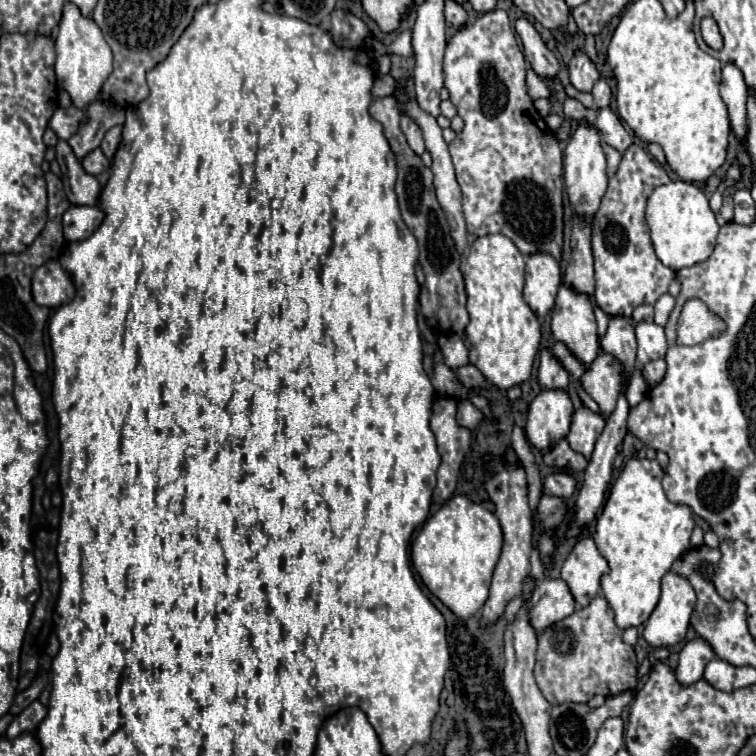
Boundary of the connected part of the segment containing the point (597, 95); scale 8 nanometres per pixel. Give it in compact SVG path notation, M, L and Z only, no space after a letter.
M598 80L598 82L596 82L596 86L592 88L592 94L594 94L594 104L596 104L598 108L610 106L612 90L610 90L610 86L608 86L604 80Z

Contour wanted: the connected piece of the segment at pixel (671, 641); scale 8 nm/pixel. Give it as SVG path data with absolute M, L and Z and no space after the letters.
M668 572L662 578L660 600L644 626L644 640L650 646L674 646L682 642L686 638L694 604L696 594L690 582Z

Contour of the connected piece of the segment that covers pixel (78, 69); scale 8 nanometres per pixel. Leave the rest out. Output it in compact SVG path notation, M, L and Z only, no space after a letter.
M66 2L56 36L56 78L60 78L60 84L72 96L74 106L84 108L96 100L102 84L110 74L112 50L104 40L98 24L92 18L82 16L82 12L72 2Z

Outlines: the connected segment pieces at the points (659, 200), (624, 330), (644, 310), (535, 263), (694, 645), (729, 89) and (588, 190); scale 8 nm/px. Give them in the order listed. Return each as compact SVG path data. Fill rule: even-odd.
M670 182L666 186L654 188L648 198L646 222L652 232L652 244L660 262L672 270L680 270L686 266L694 266L704 262L716 244L718 222L708 204L706 194L690 182Z
M622 316L610 318L608 332L600 338L600 346L606 354L612 354L622 364L622 378L628 380L636 362L634 326Z
M638 306L632 312L634 324L638 324L638 322L652 322L652 318L654 318L654 308L652 306Z
M532 254L526 258L524 300L536 316L546 316L562 280L562 270L550 254Z
M694 638L686 642L686 646L680 650L678 666L676 666L676 678L682 686L690 686L698 682L704 674L706 664L714 658L714 652L710 644L702 638Z
M726 62L722 66L722 88L720 88L722 100L728 106L728 114L730 114L730 124L732 130L738 138L744 138L746 134L746 84L744 84L744 76L740 72L740 68L732 62Z
M578 124L576 130L570 134L568 146L564 150L564 182L566 182L566 192L574 206L574 212L580 216L582 214L594 216L600 206L600 200L608 188L602 138L594 124Z

